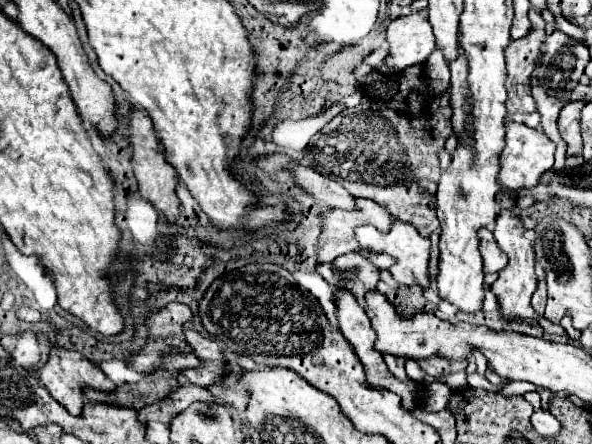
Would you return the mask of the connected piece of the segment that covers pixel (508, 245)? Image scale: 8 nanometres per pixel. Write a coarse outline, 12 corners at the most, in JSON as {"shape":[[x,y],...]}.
{"shape":[[514,211],[494,227],[508,265],[492,293],[508,319],[538,317],[534,249]]}

